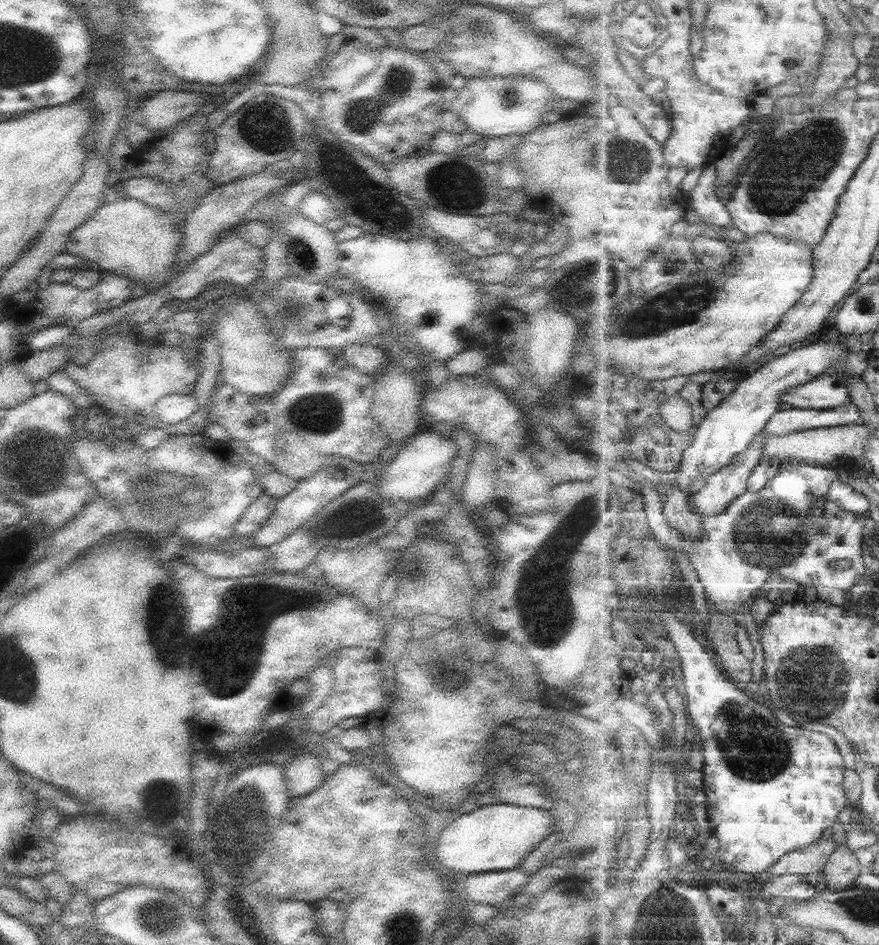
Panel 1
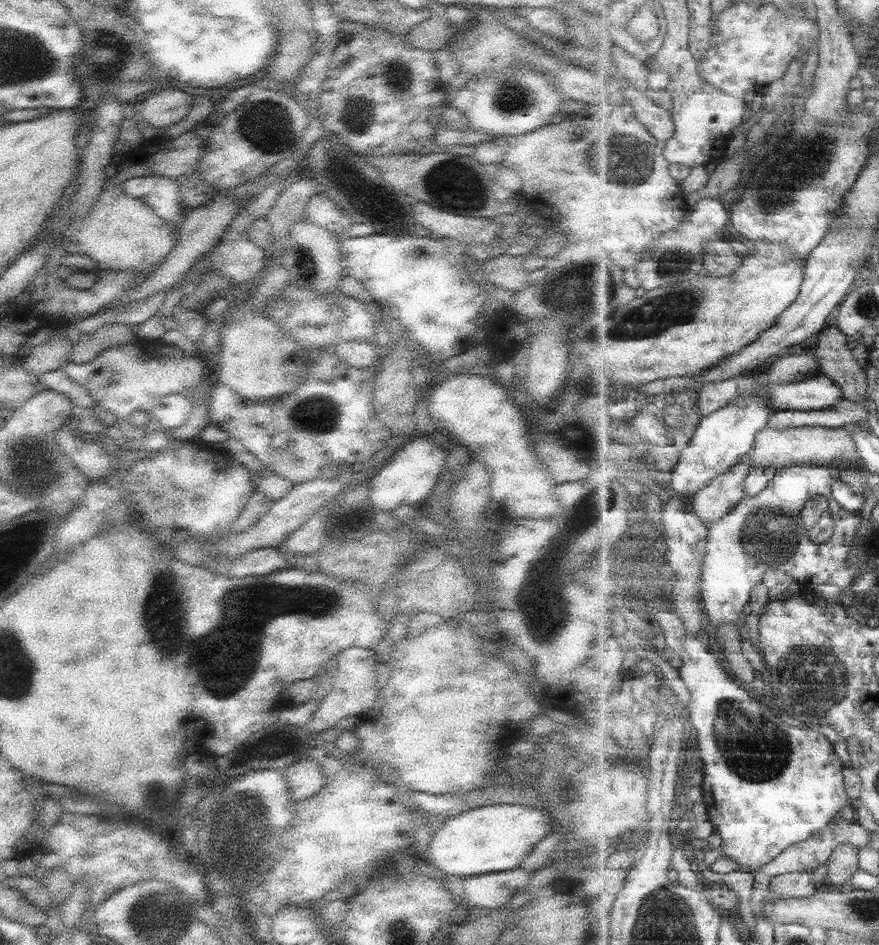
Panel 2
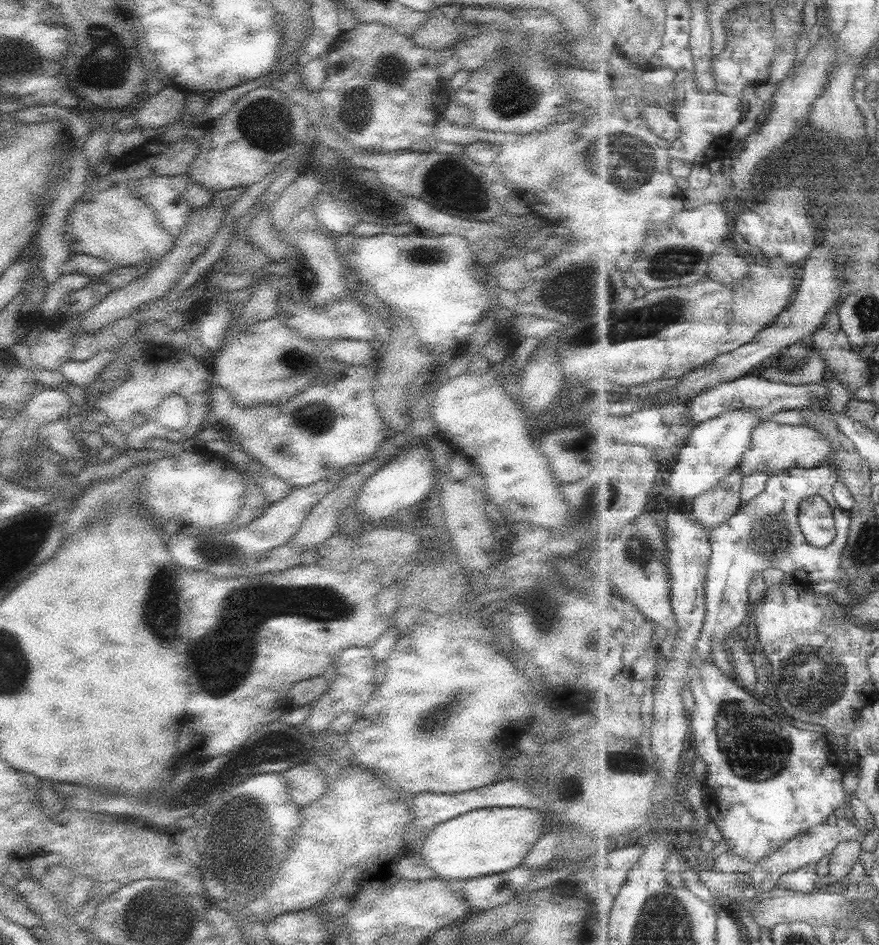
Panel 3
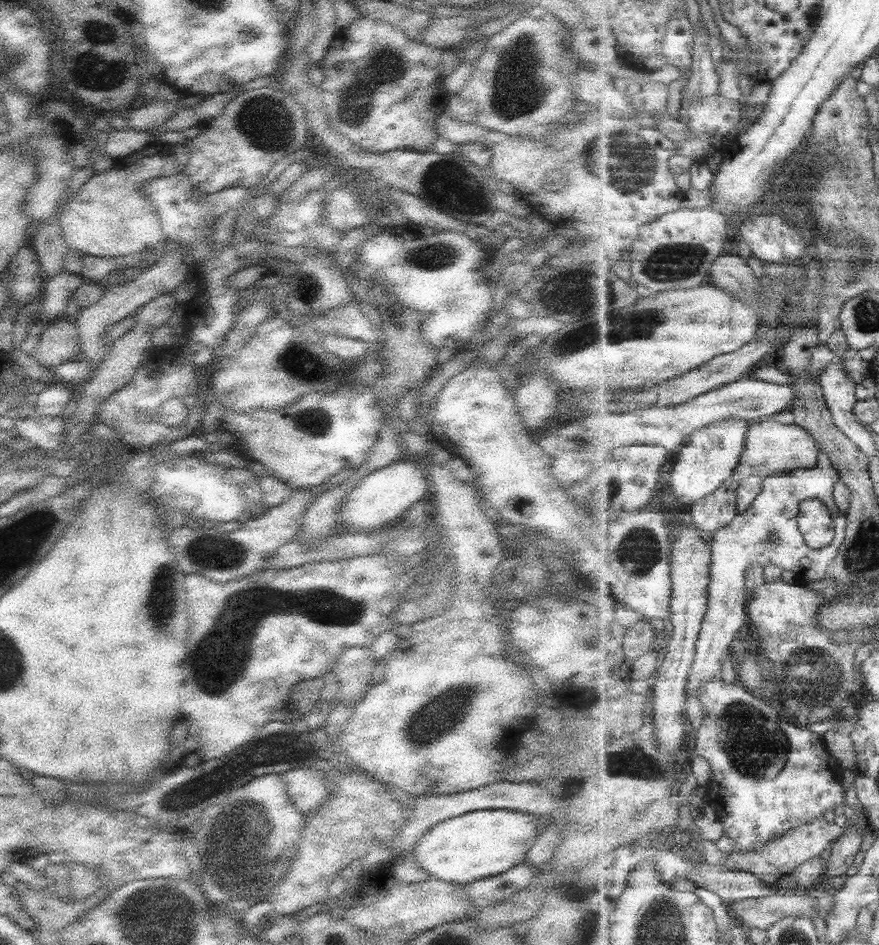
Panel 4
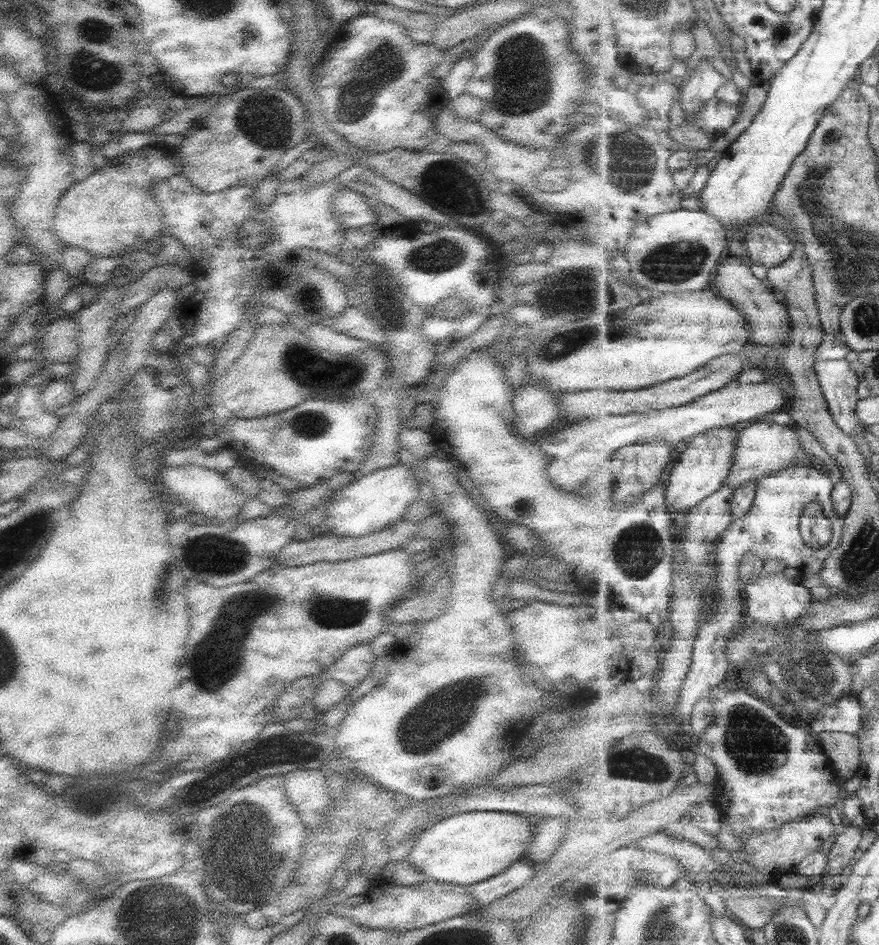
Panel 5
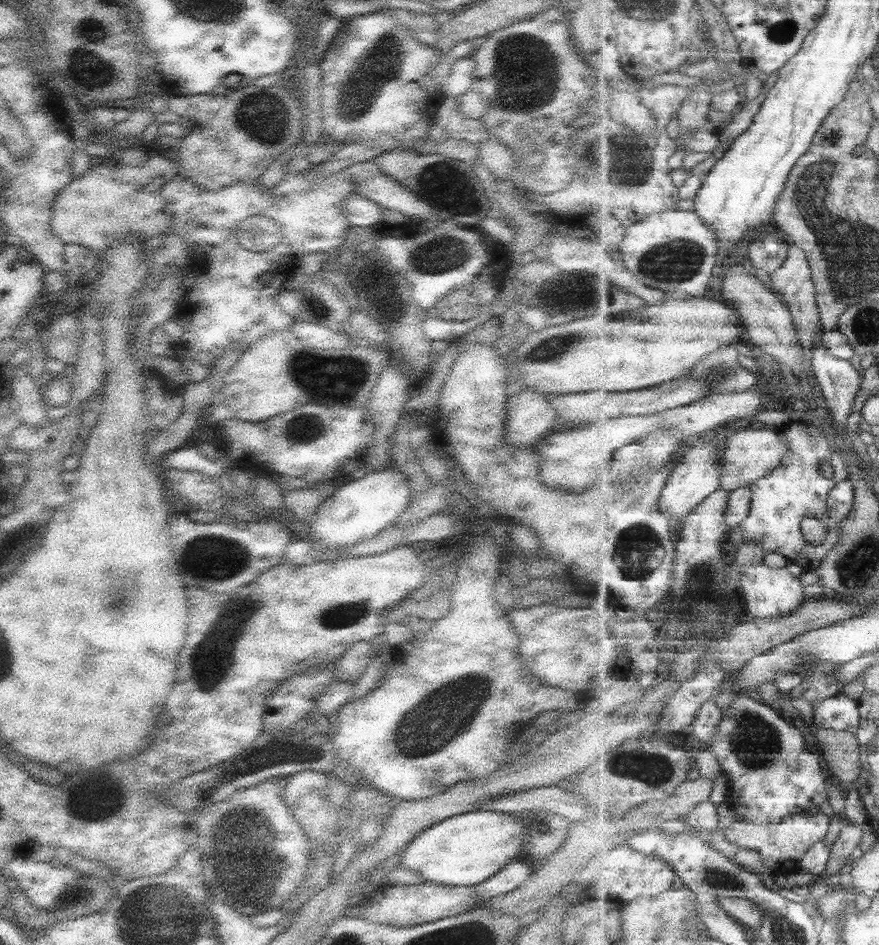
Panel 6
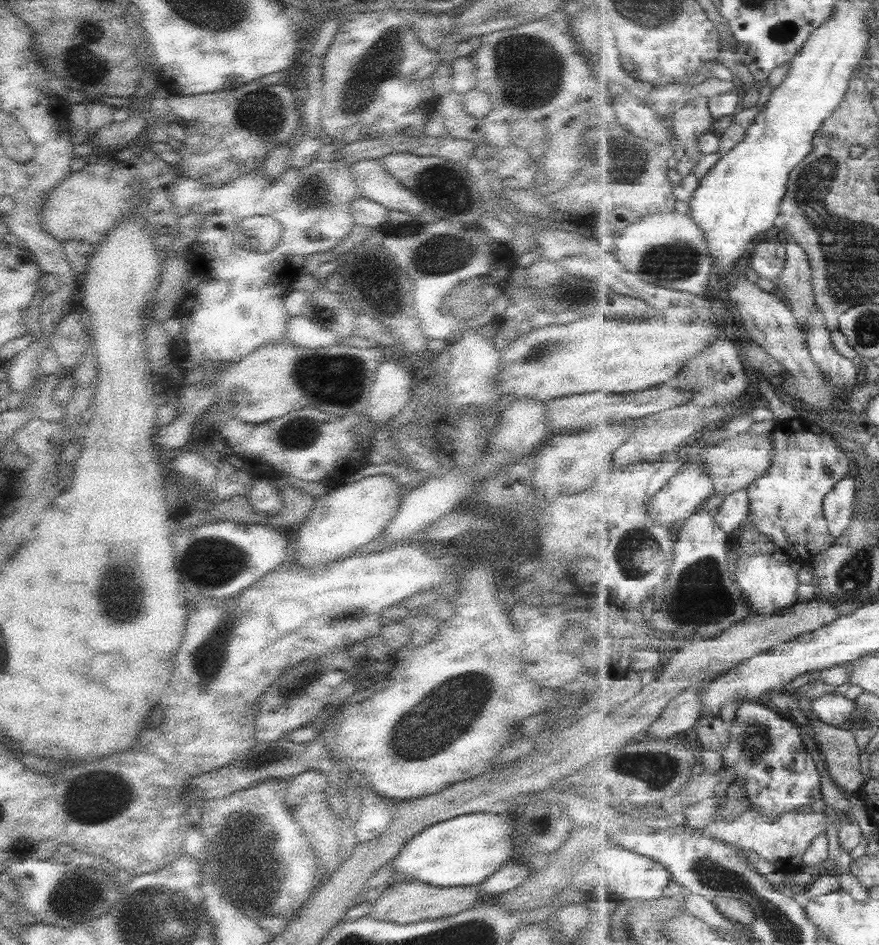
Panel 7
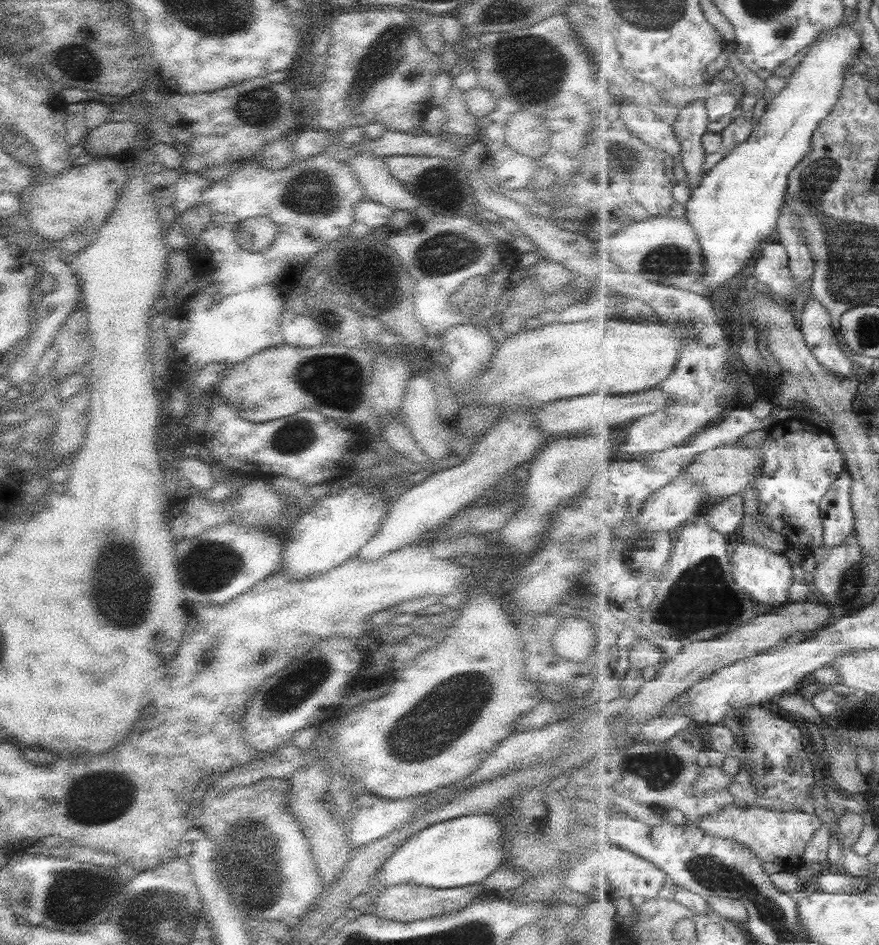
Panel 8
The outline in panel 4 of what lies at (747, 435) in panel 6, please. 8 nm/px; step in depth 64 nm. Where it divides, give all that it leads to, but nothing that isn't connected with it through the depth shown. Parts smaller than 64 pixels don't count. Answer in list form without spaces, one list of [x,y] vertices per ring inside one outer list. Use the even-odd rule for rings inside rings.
[[[775,418],[754,422],[751,432],[748,433],[747,452],[743,454],[743,460],[740,461],[734,478],[740,483],[752,475],[770,477],[792,470],[813,469],[822,460],[823,451],[823,446],[816,437],[803,426],[778,422]]]

